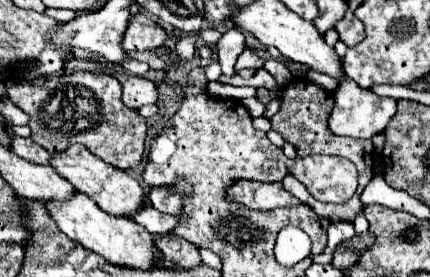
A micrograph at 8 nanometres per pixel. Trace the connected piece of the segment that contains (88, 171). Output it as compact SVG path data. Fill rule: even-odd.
M69 145L65 151L57 153L51 157L49 163L63 179L67 179L77 191L83 191L85 195L89 195L99 207L103 207L103 211L111 213L111 215L123 215L129 217L131 211L139 211L139 207L143 205L143 189L139 187L139 183L125 171L115 169L107 163L101 163L101 159L95 159L85 147L79 145Z

